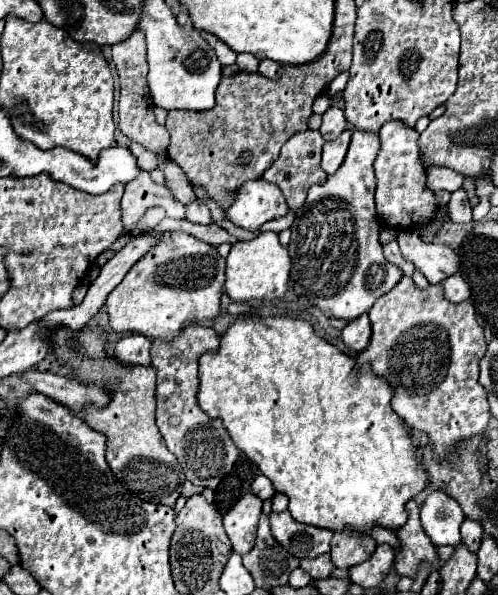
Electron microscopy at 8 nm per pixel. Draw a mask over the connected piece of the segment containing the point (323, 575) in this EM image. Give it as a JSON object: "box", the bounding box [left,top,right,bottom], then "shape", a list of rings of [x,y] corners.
{"box":[301,553,335,579],"shape":[[[325,553],[325,555],[321,555],[321,557],[301,559],[301,569],[307,571],[313,579],[327,579],[327,577],[331,577],[335,565],[331,563],[329,553]]]}

